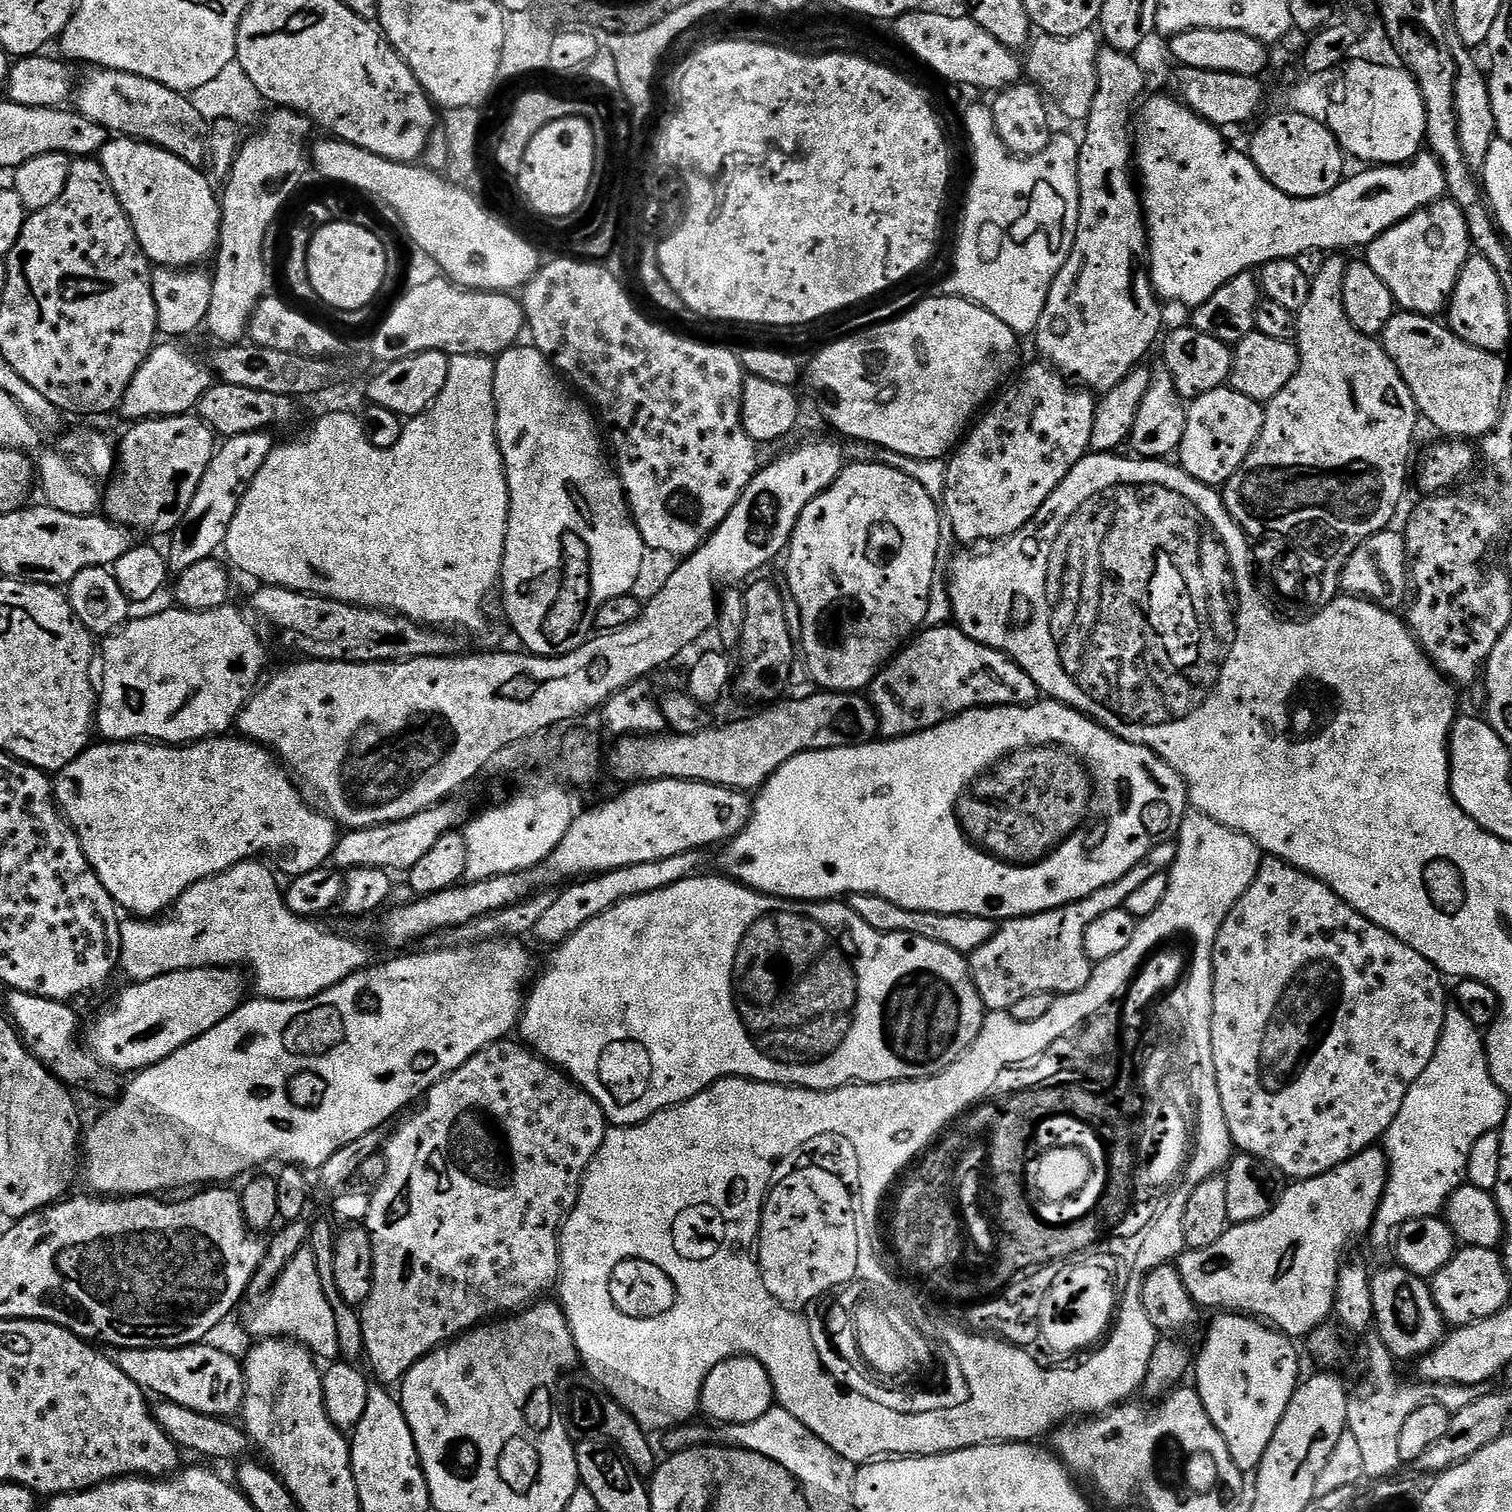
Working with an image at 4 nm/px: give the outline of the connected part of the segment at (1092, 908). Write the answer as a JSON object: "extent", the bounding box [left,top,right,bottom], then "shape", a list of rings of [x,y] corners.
{"extent":[968,843,1175,1012],"shape":[[[1175,843],[1159,844],[1149,850],[1146,858],[1142,858],[1142,862],[1138,862],[1138,866],[1130,870],[1130,874],[1122,874],[1118,882],[1110,882],[1110,886],[1102,886],[1102,890],[1094,890],[1094,894],[1086,898],[1063,904],[1061,908],[1055,908],[1049,912],[1039,912],[1036,916],[1018,916],[1015,920],[1003,921],[997,927],[994,938],[990,938],[990,942],[982,942],[978,950],[970,953],[968,960],[968,968],[972,971],[974,986],[982,998],[985,1009],[988,1012],[1006,1012],[1021,998],[1027,998],[1030,994],[1062,996],[1082,990],[1082,986],[1090,982],[1094,967],[1092,959],[1086,954],[1086,930],[1090,922],[1094,922],[1101,914],[1107,914],[1110,910],[1124,907],[1126,898],[1130,898],[1134,890],[1140,889],[1148,879],[1154,878],[1154,874],[1168,872],[1175,861]]]}

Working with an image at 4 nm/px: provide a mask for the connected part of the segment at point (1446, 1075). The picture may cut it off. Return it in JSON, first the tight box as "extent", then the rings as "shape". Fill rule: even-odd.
{"extent":[1370,1006,1510,1245],"shape":[[[1453,1006],[1453,1008],[1449,1007],[1445,1011],[1444,1021],[1442,1022],[1442,1034],[1438,1038],[1438,1050],[1434,1050],[1434,1058],[1430,1058],[1430,1066],[1426,1066],[1426,1070],[1422,1070],[1420,1077],[1410,1086],[1410,1090],[1402,1102],[1402,1110],[1398,1110],[1398,1118],[1394,1118],[1394,1122],[1388,1127],[1387,1132],[1382,1137],[1382,1151],[1388,1158],[1388,1185],[1384,1191],[1382,1202],[1378,1206],[1378,1214],[1372,1223],[1370,1240],[1373,1240],[1374,1243],[1391,1245],[1396,1229],[1402,1227],[1406,1222],[1410,1222],[1414,1218],[1440,1216],[1445,1211],[1448,1200],[1454,1194],[1454,1190],[1465,1183],[1468,1163],[1470,1162],[1470,1150],[1474,1150],[1478,1138],[1482,1138],[1488,1132],[1496,1132],[1503,1125],[1506,1114],[1510,1110],[1510,1098],[1502,1090],[1498,1090],[1494,1078],[1490,1078],[1490,1066],[1488,1065],[1486,1050],[1484,1049],[1484,1038],[1485,1033],[1482,1031],[1482,1028],[1467,1016],[1463,1008]]]}

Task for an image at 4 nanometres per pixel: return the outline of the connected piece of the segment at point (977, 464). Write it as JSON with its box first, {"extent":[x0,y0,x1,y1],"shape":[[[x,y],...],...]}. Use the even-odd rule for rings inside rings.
{"extent":[942,362,1097,545],"shape":[[[1047,362],[1039,363],[1040,364],[1030,365],[1020,377],[1017,375],[1015,379],[999,393],[995,403],[971,425],[970,431],[965,435],[959,447],[951,453],[950,459],[947,461],[946,494],[942,501],[942,512],[943,515],[950,518],[950,526],[954,526],[954,534],[961,545],[972,544],[975,540],[999,542],[1012,536],[1018,530],[1022,530],[1032,521],[1034,514],[1038,514],[1038,510],[1046,502],[1046,498],[1050,498],[1052,491],[1064,481],[1066,474],[1070,474],[1070,470],[1074,470],[1074,466],[1078,466],[1078,462],[1083,456],[1089,455],[1090,434],[1094,430],[1094,414],[1096,413],[1097,397],[1093,395],[1089,389],[1073,386],[1065,377],[1061,376],[1051,364]]]}

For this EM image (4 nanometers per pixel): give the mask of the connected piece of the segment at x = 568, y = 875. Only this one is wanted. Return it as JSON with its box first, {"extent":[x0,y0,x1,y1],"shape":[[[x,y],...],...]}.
{"extent":[384,780,752,950],"shape":[[[649,780],[633,783],[622,796],[616,796],[609,804],[600,804],[597,808],[588,808],[584,813],[573,815],[570,830],[566,838],[541,864],[528,868],[524,872],[502,874],[486,878],[482,882],[464,882],[454,888],[447,888],[438,894],[430,894],[413,899],[411,902],[393,907],[393,912],[384,920],[384,936],[396,950],[404,950],[407,944],[420,940],[423,936],[435,937],[448,929],[466,926],[484,915],[492,915],[506,907],[521,903],[533,893],[551,889],[554,884],[567,885],[581,878],[596,877],[601,873],[616,871],[622,867],[638,866],[639,863],[658,862],[660,859],[674,858],[687,852],[699,853],[711,844],[723,845],[732,840],[747,825],[752,816],[752,800],[745,793],[734,788],[723,788],[697,780]]]}

